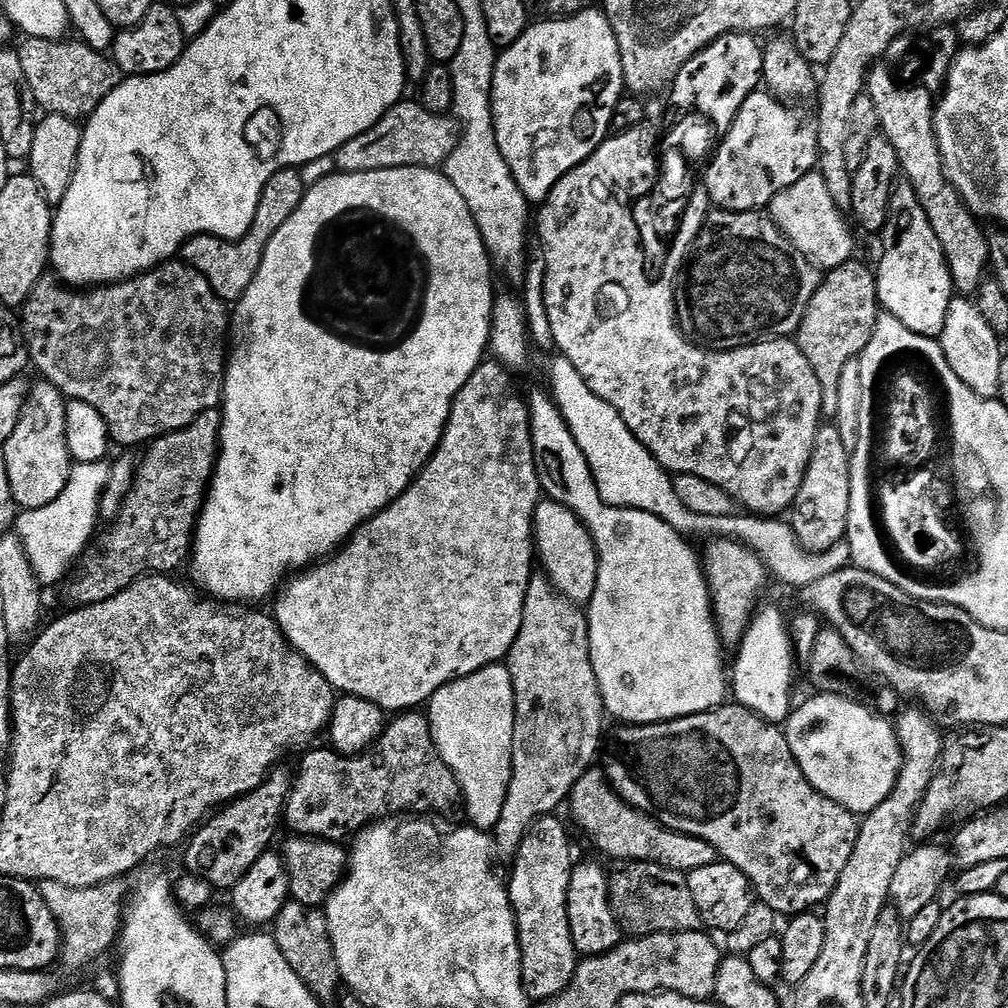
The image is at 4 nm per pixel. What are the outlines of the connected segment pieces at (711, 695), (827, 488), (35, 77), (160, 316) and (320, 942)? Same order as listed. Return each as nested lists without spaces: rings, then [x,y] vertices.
[[[547,391],[536,392],[533,396],[529,395],[527,397],[528,401],[528,413],[530,414],[530,426],[532,427],[532,445],[534,446],[534,458],[536,459],[536,469],[538,470],[538,478],[540,479],[540,487],[542,489],[543,495],[547,499],[558,502],[562,506],[566,506],[569,510],[573,512],[578,519],[584,523],[586,530],[592,536],[593,542],[596,544],[596,553],[598,554],[598,582],[596,583],[596,589],[592,595],[592,600],[586,606],[586,615],[588,617],[588,637],[590,638],[590,662],[594,666],[594,678],[598,678],[598,690],[602,694],[602,702],[604,703],[605,713],[609,717],[612,716],[619,722],[621,725],[627,726],[629,724],[657,724],[658,722],[666,722],[667,720],[677,720],[678,718],[686,718],[687,716],[693,716],[694,714],[702,714],[703,712],[709,712],[715,708],[722,707],[723,704],[729,699],[730,696],[730,676],[726,671],[726,664],[724,668],[724,656],[720,653],[720,648],[722,649],[722,641],[720,639],[720,632],[716,628],[716,617],[712,615],[712,596],[708,592],[708,579],[704,577],[704,569],[702,567],[701,557],[698,555],[698,552],[695,552],[691,548],[689,541],[685,537],[681,536],[679,532],[675,532],[670,525],[666,522],[662,522],[662,518],[654,518],[654,514],[649,512],[643,512],[642,510],[634,510],[633,508],[615,508],[610,506],[606,502],[602,502],[602,498],[598,494],[598,486],[594,482],[592,477],[592,471],[590,466],[586,462],[586,458],[582,454],[582,450],[578,446],[578,442],[574,442],[574,434],[570,434],[570,426],[566,426],[566,418],[562,418],[560,413],[560,408],[556,404],[556,401],[552,399],[551,395]]]
[[[821,423],[814,438],[814,450],[810,454],[810,466],[806,466],[806,478],[798,498],[790,509],[790,523],[802,546],[811,552],[830,550],[848,535],[850,518],[850,474],[852,453],[846,450],[842,434],[838,434],[835,423]]]
[[[28,38],[23,42],[25,44],[19,45],[18,51],[26,73],[26,82],[30,82],[30,90],[34,90],[36,103],[45,113],[65,116],[77,122],[83,121],[92,116],[94,110],[98,110],[104,99],[120,85],[122,73],[116,63],[105,53],[95,52],[79,39]]]
[[[173,258],[167,264],[159,264],[141,276],[133,276],[131,280],[121,280],[119,284],[97,286],[87,290],[73,290],[65,286],[55,275],[45,275],[34,286],[34,290],[22,305],[22,327],[24,329],[24,345],[28,347],[28,359],[31,367],[41,372],[47,383],[53,384],[68,400],[86,402],[86,406],[94,406],[108,427],[108,434],[113,445],[121,444],[121,449],[132,450],[135,444],[147,445],[160,436],[182,430],[194,422],[206,410],[220,408],[224,399],[224,373],[228,367],[230,351],[230,308],[225,301],[210,290],[210,282],[198,274],[183,259]]]
[[[289,899],[282,906],[271,925],[270,934],[278,942],[278,950],[282,950],[282,958],[290,962],[290,970],[302,978],[306,990],[314,994],[321,1005],[328,1003],[339,994],[342,989],[338,958],[334,954],[334,946],[330,938],[330,926],[327,915],[320,908],[311,908],[298,901]]]

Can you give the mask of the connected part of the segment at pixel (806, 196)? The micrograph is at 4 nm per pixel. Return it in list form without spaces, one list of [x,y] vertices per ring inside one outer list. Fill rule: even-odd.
[[[819,171],[809,172],[801,180],[794,182],[794,186],[777,194],[772,199],[770,215],[772,221],[780,227],[780,233],[817,268],[837,268],[842,266],[842,262],[853,259],[849,221],[834,202],[834,198],[830,198],[830,190],[826,190],[826,182],[821,178]]]

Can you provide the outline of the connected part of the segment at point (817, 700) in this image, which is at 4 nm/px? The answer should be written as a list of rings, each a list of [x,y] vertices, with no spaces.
[[[812,694],[805,704],[797,703],[786,721],[786,735],[790,750],[810,786],[826,798],[838,802],[846,810],[857,814],[867,814],[874,806],[882,806],[898,782],[904,755],[896,737],[896,729],[891,719],[878,716],[864,704],[856,704],[846,696],[826,696]]]

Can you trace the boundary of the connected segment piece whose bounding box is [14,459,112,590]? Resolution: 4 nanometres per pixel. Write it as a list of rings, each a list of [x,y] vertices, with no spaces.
[[[107,459],[85,464],[73,463],[66,490],[62,490],[62,494],[58,494],[50,506],[42,506],[38,510],[26,508],[17,515],[14,532],[22,546],[26,546],[26,556],[30,558],[30,566],[41,588],[51,590],[55,584],[63,585],[77,561],[89,551],[88,543],[96,532],[96,524],[101,523],[100,500],[110,482],[111,469]]]

